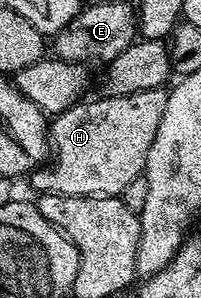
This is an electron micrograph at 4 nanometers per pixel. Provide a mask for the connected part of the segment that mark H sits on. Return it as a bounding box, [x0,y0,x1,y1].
[29,88,167,196]

